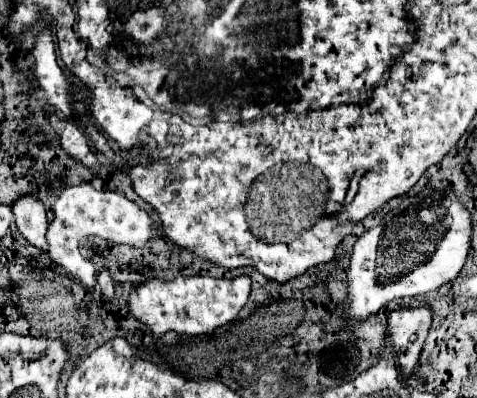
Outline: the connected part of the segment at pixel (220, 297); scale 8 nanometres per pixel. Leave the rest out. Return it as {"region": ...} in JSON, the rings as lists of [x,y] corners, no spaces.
{"region":[[[176,277],[172,281],[151,278],[128,291],[126,309],[128,315],[146,325],[154,337],[162,337],[168,331],[178,335],[212,335],[218,327],[236,319],[238,311],[246,305],[250,295],[250,277],[236,279],[216,277]]]}

